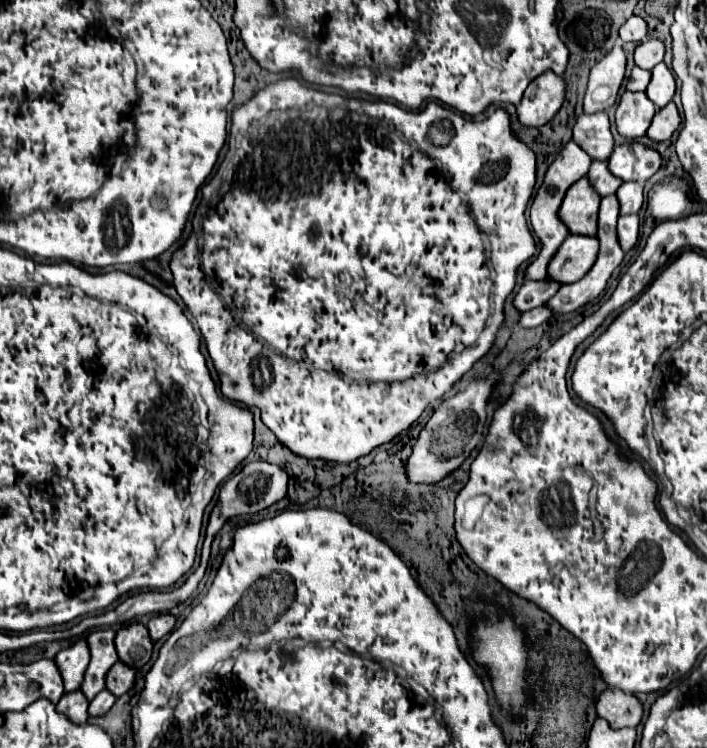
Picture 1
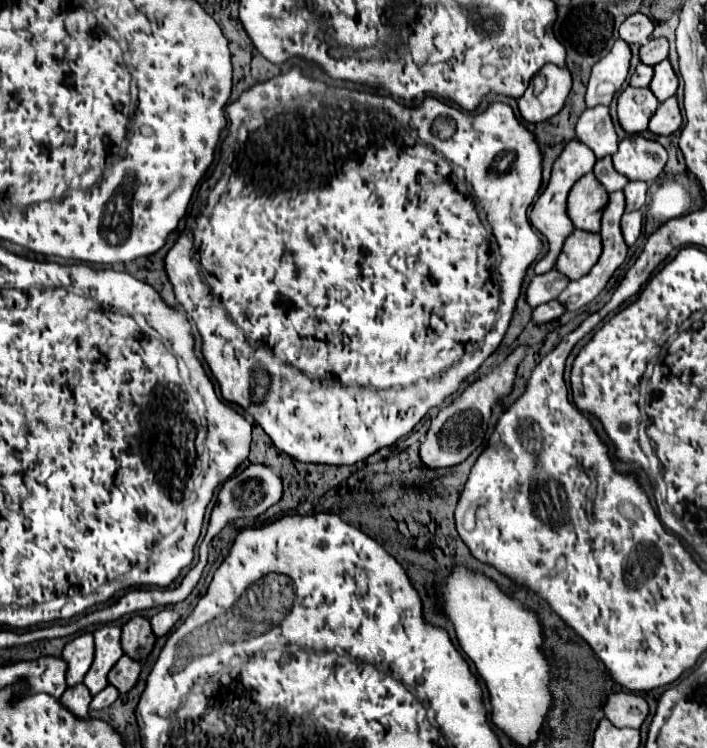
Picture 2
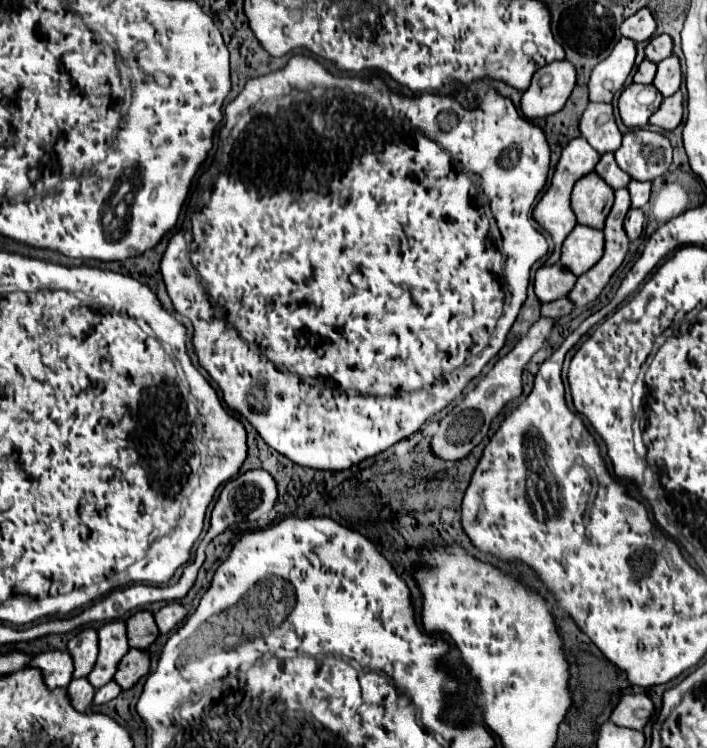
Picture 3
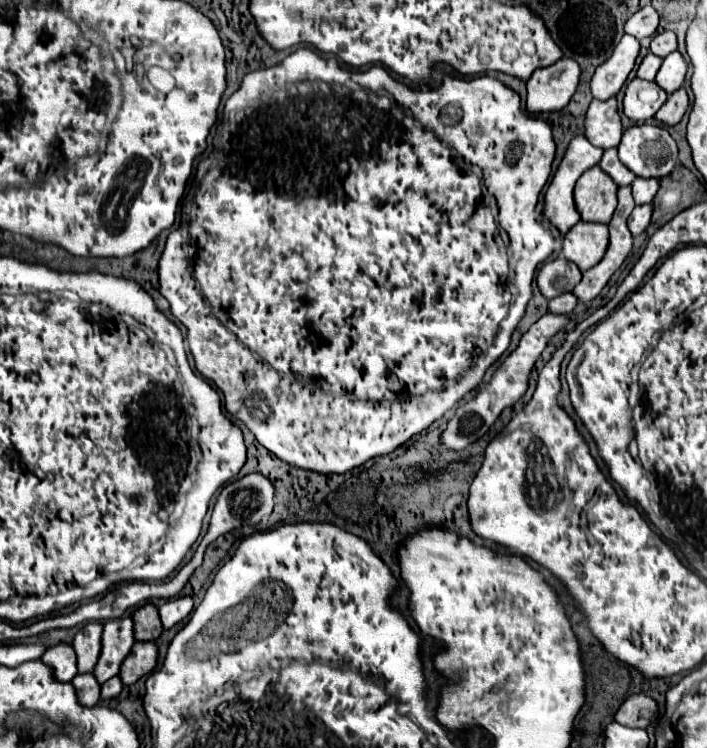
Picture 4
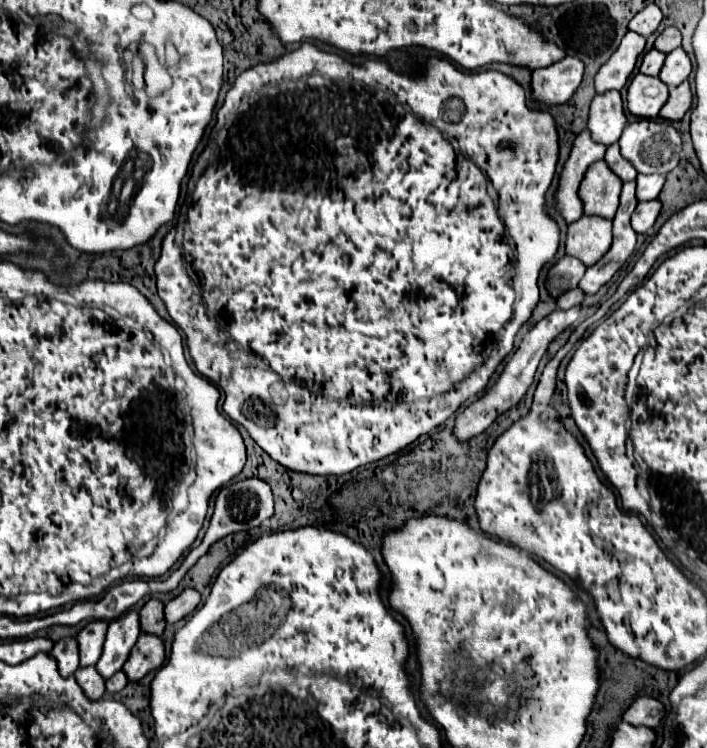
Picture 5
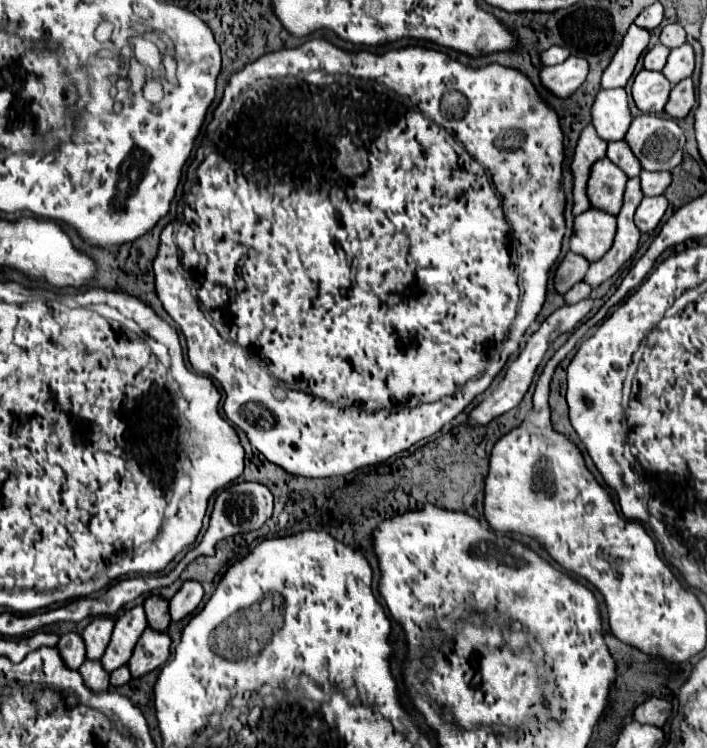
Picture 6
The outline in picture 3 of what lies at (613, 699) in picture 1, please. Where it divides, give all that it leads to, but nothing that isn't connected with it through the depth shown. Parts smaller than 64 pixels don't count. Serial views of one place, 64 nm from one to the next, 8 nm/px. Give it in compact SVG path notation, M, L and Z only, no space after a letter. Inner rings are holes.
M624 694L614 708L610 720L618 726L642 730L654 714L654 704L644 694Z

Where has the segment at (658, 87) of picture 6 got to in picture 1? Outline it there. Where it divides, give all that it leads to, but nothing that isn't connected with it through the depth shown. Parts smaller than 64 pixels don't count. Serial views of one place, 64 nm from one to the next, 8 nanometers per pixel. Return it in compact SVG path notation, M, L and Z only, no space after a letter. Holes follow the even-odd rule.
M626 90L620 96L616 108L616 126L618 132L628 140L638 140L646 134L652 116L656 112L654 102L646 96L646 92L630 92Z

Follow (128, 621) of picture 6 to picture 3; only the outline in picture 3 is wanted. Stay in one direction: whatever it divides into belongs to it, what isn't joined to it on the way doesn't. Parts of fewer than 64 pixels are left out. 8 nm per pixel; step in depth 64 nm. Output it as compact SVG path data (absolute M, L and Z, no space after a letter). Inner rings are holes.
M114 620L114 622L102 624L102 628L98 630L98 640L100 640L98 644L100 654L94 670L88 674L88 680L96 684L96 688L100 688L102 684L114 678L122 656L130 650L128 636L126 636L126 622Z

